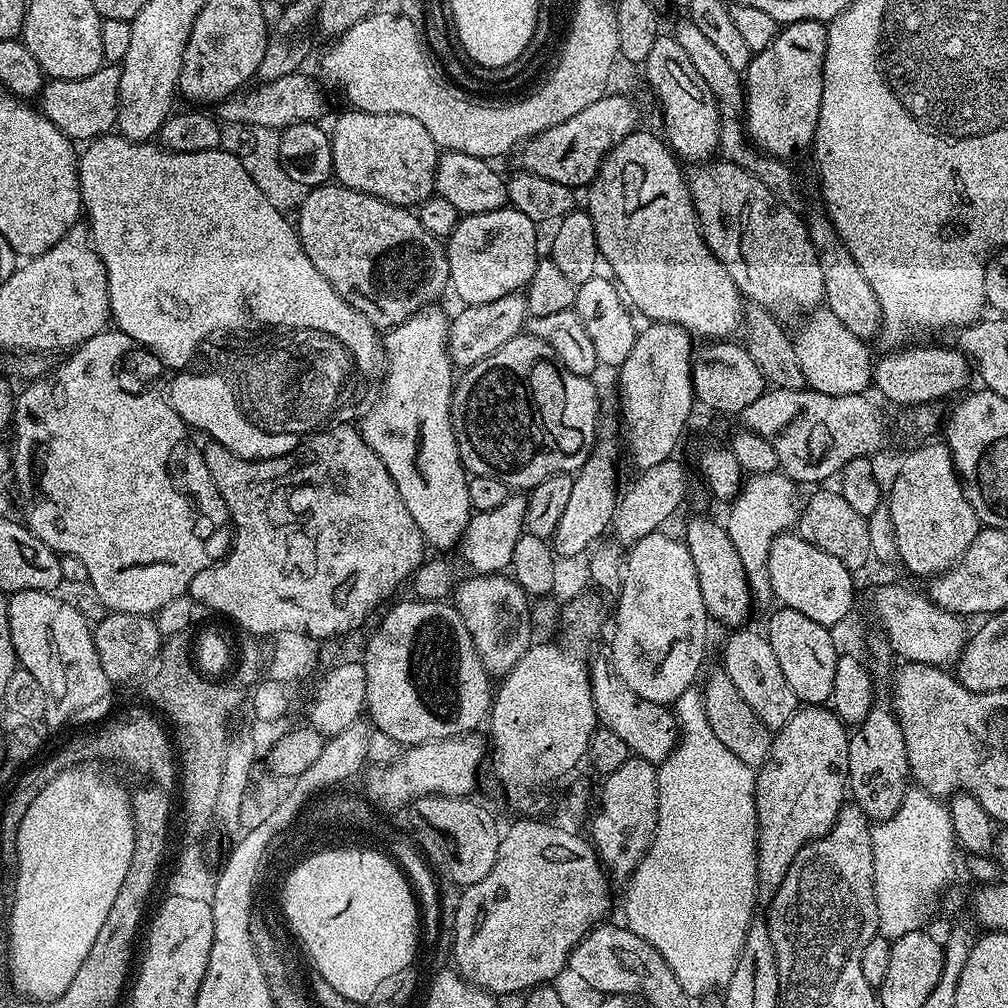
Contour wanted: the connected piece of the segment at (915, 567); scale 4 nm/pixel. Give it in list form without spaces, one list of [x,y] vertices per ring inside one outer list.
[[[924,442],[913,448],[916,449],[901,462],[900,469],[892,480],[892,489],[889,492],[887,489],[886,503],[890,522],[894,522],[894,542],[899,563],[904,563],[905,570],[916,576],[931,578],[939,576],[960,561],[970,542],[974,542],[974,538],[979,534],[982,525],[974,514],[974,506],[970,506],[970,502],[964,497],[964,485],[947,444]]]

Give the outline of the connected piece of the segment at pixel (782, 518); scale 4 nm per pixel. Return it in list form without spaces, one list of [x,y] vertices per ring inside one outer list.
[[[781,471],[770,474],[747,477],[740,487],[739,494],[729,505],[728,520],[724,525],[730,534],[734,548],[742,560],[747,580],[753,593],[753,599],[760,605],[773,599],[769,582],[768,558],[769,546],[781,532],[787,531],[798,518],[795,483]]]

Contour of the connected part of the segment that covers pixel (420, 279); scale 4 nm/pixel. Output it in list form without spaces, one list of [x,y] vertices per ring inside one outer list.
[[[339,182],[307,189],[303,195],[300,217],[295,217],[294,227],[300,234],[306,258],[314,262],[318,274],[334,286],[338,295],[350,302],[350,306],[354,306],[354,310],[376,329],[389,330],[398,326],[414,313],[435,305],[439,296],[449,291],[447,247],[422,226],[419,215],[412,208],[401,208]]]

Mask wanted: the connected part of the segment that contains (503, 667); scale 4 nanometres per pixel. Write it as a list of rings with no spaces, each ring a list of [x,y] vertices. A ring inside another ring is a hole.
[[[472,574],[469,577],[455,585],[454,607],[462,622],[466,622],[466,630],[470,630],[474,650],[478,650],[478,658],[489,677],[502,678],[534,643],[530,597],[508,574]]]

